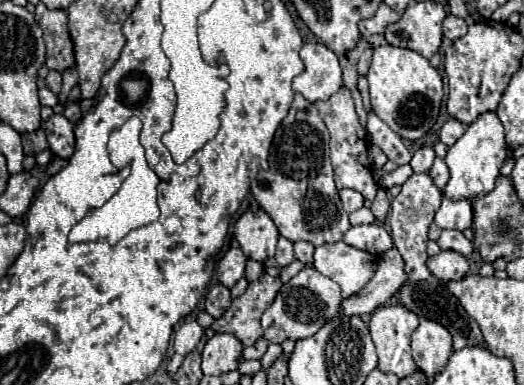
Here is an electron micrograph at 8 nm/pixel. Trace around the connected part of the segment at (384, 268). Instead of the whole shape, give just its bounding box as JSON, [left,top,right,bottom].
[341,249,405,317]

